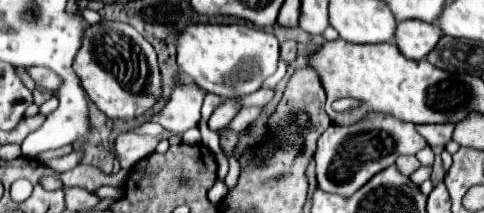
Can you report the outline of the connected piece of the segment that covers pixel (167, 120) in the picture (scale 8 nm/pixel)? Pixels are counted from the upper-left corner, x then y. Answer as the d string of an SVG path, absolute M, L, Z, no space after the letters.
M190 79L178 85L160 113L152 115L148 121L160 123L164 129L174 133L184 133L190 127L196 127L200 121L200 107L204 99L204 91L196 89Z

